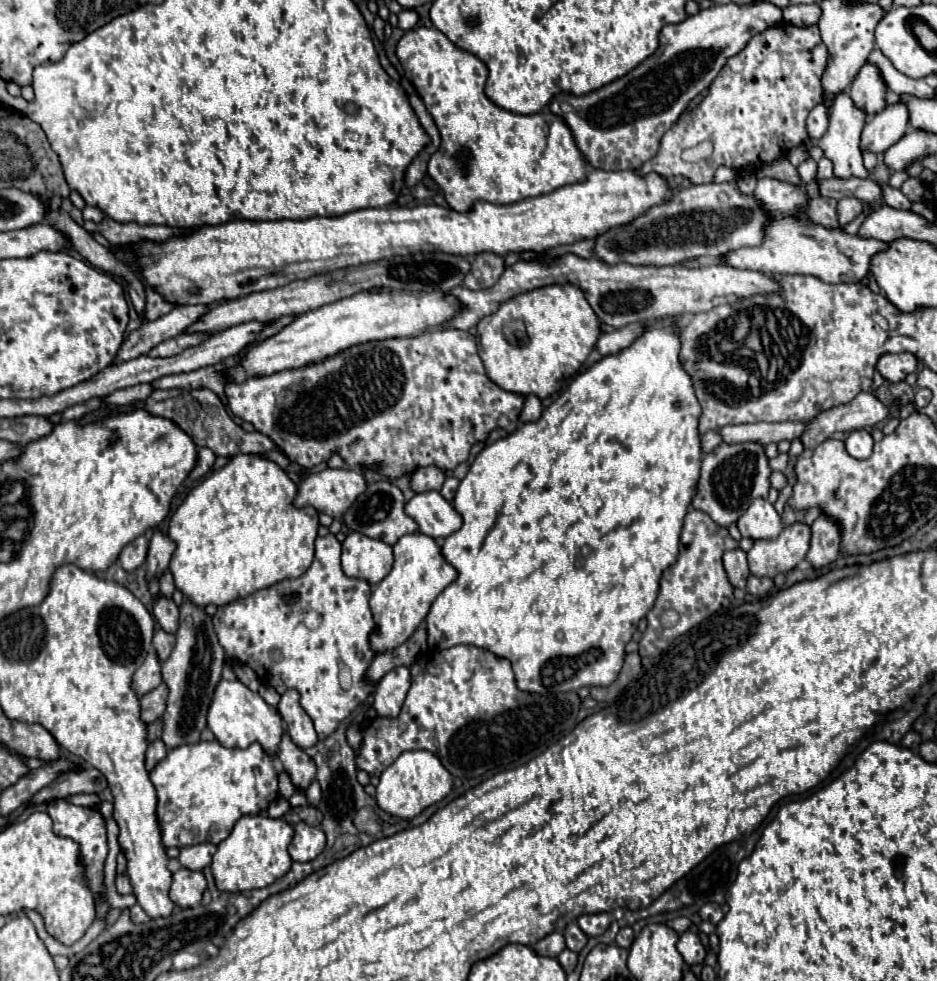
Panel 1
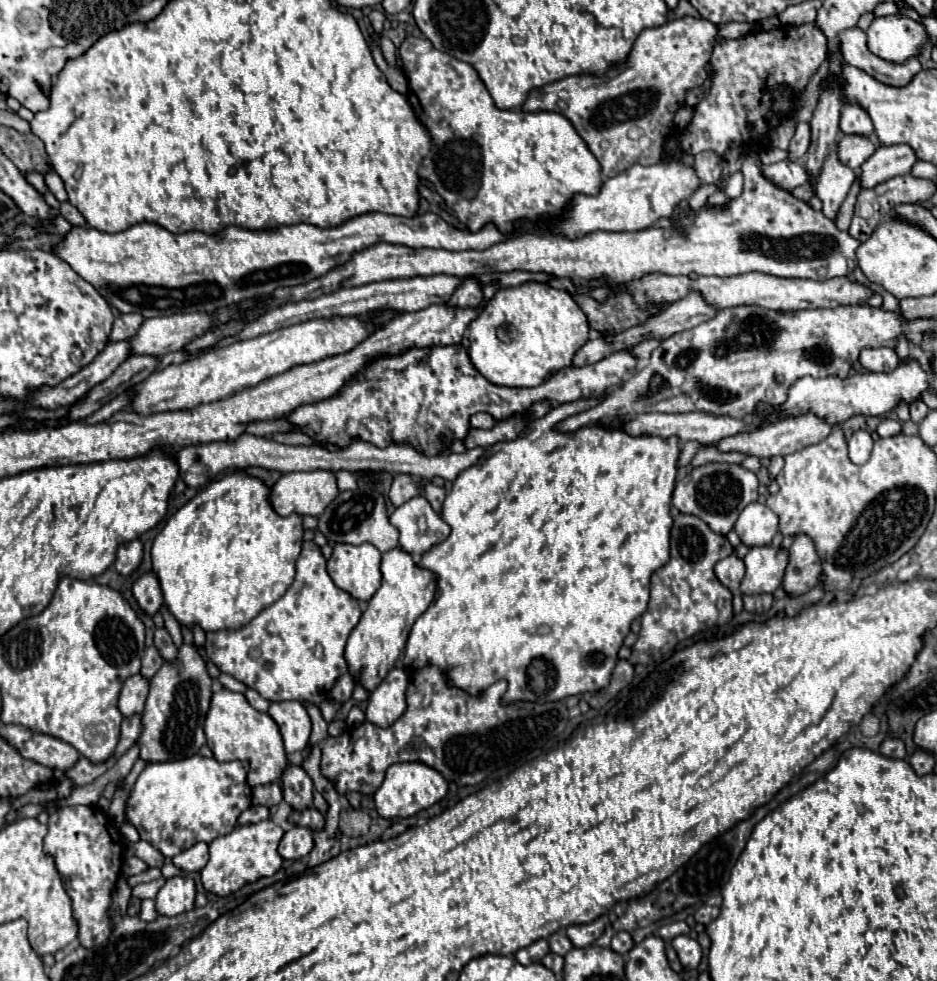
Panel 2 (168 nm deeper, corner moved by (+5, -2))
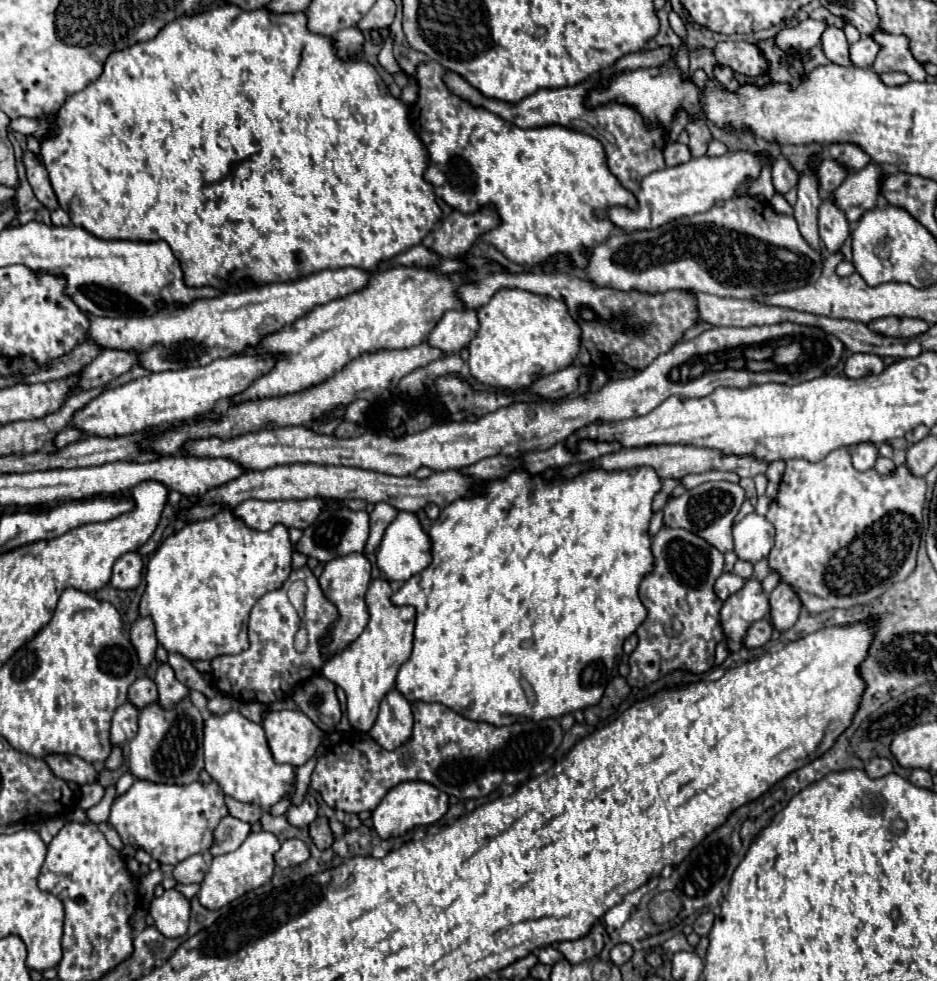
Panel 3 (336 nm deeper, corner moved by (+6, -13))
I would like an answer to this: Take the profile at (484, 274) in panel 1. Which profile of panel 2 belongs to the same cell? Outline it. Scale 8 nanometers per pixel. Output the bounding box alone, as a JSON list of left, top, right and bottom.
[448,277,482,307]

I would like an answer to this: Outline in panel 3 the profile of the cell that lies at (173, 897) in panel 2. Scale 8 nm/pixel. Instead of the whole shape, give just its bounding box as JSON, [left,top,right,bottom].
[149,890,189,938]

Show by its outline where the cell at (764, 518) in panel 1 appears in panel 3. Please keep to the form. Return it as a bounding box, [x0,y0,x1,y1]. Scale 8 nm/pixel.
[733,512,775,564]

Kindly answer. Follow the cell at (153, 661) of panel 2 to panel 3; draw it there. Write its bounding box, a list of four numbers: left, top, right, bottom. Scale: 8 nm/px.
[127,676,157,710]

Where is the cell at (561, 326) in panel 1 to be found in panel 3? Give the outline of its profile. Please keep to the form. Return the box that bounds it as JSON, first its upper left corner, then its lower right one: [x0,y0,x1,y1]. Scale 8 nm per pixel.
[469,288,581,390]

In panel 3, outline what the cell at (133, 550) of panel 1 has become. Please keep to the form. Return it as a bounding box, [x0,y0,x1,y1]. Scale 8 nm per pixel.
[111,552,143,590]

